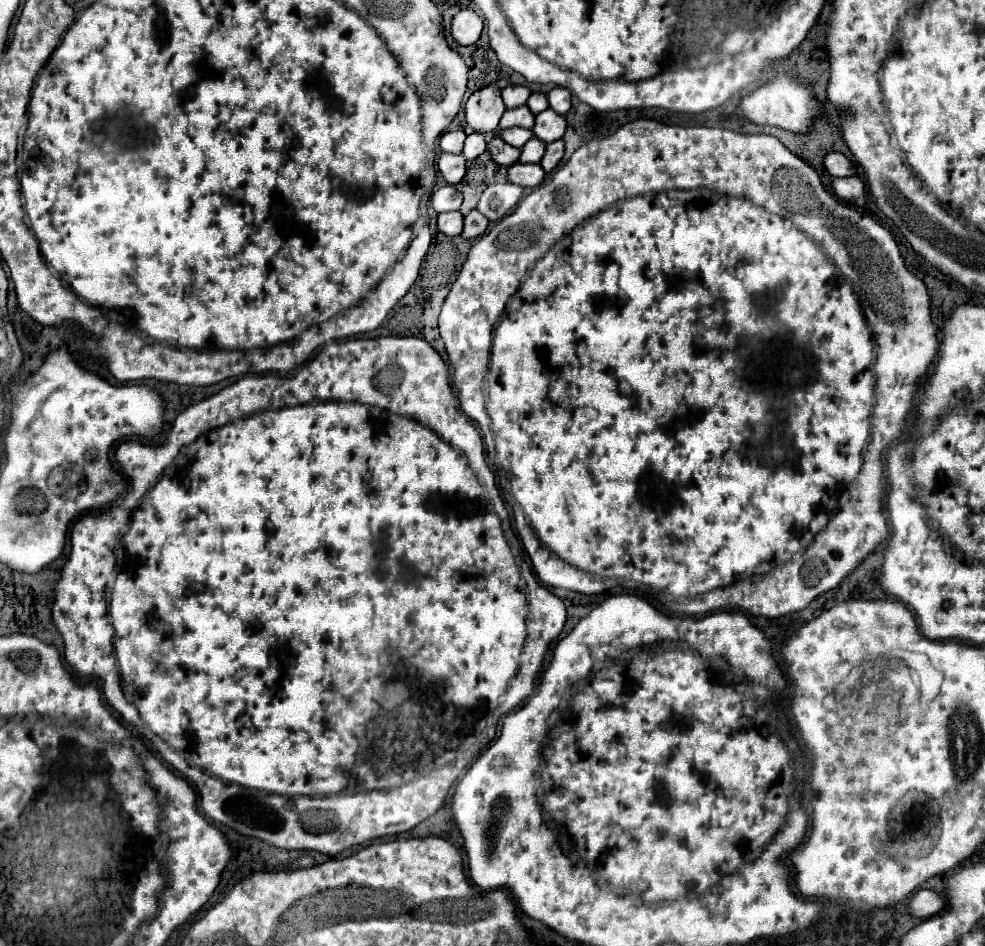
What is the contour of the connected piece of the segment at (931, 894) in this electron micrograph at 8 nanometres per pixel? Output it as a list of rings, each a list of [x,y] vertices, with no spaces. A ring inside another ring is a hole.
[[[919,890],[911,902],[909,902],[911,914],[917,918],[929,918],[941,912],[941,908],[945,908],[945,898],[941,894],[937,894],[935,890]]]

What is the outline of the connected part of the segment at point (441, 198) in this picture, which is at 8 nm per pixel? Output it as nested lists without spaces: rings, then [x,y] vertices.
[[[445,184],[443,188],[439,188],[433,196],[431,196],[431,206],[435,208],[435,212],[451,212],[451,210],[459,210],[463,202],[463,196],[461,192],[451,186],[451,184]]]

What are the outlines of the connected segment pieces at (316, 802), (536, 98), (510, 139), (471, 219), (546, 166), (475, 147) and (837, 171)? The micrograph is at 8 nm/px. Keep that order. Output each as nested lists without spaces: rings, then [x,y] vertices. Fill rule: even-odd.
[[[380,336],[380,337],[375,337],[375,338],[366,338],[366,337],[363,337],[363,338],[362,338],[362,337],[355,337],[355,338],[348,338],[348,339],[342,339],[342,340],[339,340],[339,342],[331,342],[331,344],[327,344],[327,346],[323,346],[323,348],[321,348],[321,350],[319,350],[319,354],[317,354],[317,356],[315,356],[315,358],[313,358],[313,360],[311,360],[311,362],[307,362],[307,364],[303,364],[303,366],[301,366],[301,368],[299,368],[299,370],[295,370],[295,373],[294,373],[294,374],[293,374],[293,376],[290,376],[290,375],[288,375],[288,376],[278,376],[278,375],[277,375],[277,376],[274,376],[274,373],[269,373],[269,376],[268,376],[268,373],[266,373],[266,374],[262,374],[262,375],[260,375],[260,376],[258,376],[258,375],[256,375],[256,374],[254,374],[254,375],[253,375],[253,376],[252,376],[252,374],[246,374],[246,375],[244,375],[244,376],[242,376],[242,377],[240,377],[240,378],[239,378],[239,379],[238,379],[238,380],[237,380],[237,382],[233,382],[233,384],[229,384],[229,386],[227,386],[227,388],[223,388],[223,390],[221,390],[221,392],[217,392],[217,394],[213,394],[213,396],[209,396],[209,398],[205,398],[205,400],[201,400],[201,402],[197,402],[197,404],[193,404],[193,406],[189,406],[189,408],[187,408],[187,410],[183,410],[183,412],[181,412],[181,414],[179,414],[179,416],[177,416],[177,418],[175,418],[175,422],[173,422],[173,426],[171,426],[171,430],[169,430],[169,434],[167,434],[167,440],[165,440],[165,442],[163,442],[163,444],[159,444],[159,446],[151,446],[151,444],[145,444],[145,442],[139,442],[139,440],[127,440],[127,442],[121,442],[121,444],[119,444],[119,448],[117,448],[117,450],[115,450],[115,460],[117,460],[117,464],[119,464],[119,468],[121,468],[121,474],[123,474],[123,476],[125,476],[125,478],[127,478],[127,488],[129,488],[129,486],[131,486],[131,490],[125,490],[125,492],[123,492],[123,496],[121,496],[121,500],[119,500],[119,504],[117,504],[117,502],[115,502],[115,506],[111,506],[111,508],[107,508],[107,510],[105,510],[105,512],[95,512],[95,514],[91,514],[91,516],[81,516],[81,518],[79,518],[79,520],[77,520],[77,522],[75,522],[75,524],[73,524],[73,528],[71,528],[71,554],[69,554],[69,560],[67,560],[67,562],[65,562],[65,564],[63,564],[63,568],[61,568],[61,578],[59,578],[59,580],[57,580],[57,584],[55,584],[55,602],[53,602],[53,608],[51,608],[51,618],[53,618],[53,624],[55,624],[55,626],[57,626],[57,632],[59,632],[59,634],[61,634],[61,638],[63,638],[63,644],[65,644],[65,660],[67,660],[67,664],[69,664],[69,666],[71,666],[71,668],[73,668],[73,670],[75,670],[75,672],[77,672],[77,676],[79,676],[79,678],[85,678],[85,680],[91,680],[91,682],[97,682],[97,684],[99,684],[99,688],[101,688],[101,690],[103,690],[103,694],[105,694],[105,700],[107,700],[107,704],[109,704],[109,706],[111,706],[111,708],[113,708],[113,710],[115,710],[115,712],[117,712],[117,714],[119,714],[119,716],[121,716],[121,718],[123,718],[123,720],[125,720],[125,722],[129,722],[129,724],[135,724],[135,722],[137,722],[137,718],[139,718],[139,716],[141,716],[141,720],[143,720],[143,722],[145,722],[145,724],[147,724],[147,728],[149,728],[149,730],[151,730],[151,732],[153,732],[153,734],[157,734],[157,736],[161,736],[161,738],[163,738],[163,740],[165,740],[165,742],[167,742],[167,744],[169,744],[169,748],[163,748],[163,750],[159,750],[159,752],[161,752],[161,756],[163,756],[163,758],[165,758],[165,762],[169,762],[169,764],[171,764],[171,766],[173,766],[173,768],[175,768],[175,770],[177,770],[177,772],[179,772],[179,774],[181,774],[181,776],[185,776],[185,780],[189,780],[189,782],[193,782],[193,786],[195,786],[195,788],[197,788],[197,792],[199,792],[199,796],[201,796],[201,800],[199,800],[199,806],[201,806],[201,810],[203,810],[203,814],[205,814],[205,816],[209,816],[209,818],[211,818],[211,820],[213,820],[213,822],[217,822],[217,824],[223,824],[223,826],[229,826],[229,828],[233,828],[233,830],[237,830],[237,832],[239,832],[239,834],[243,834],[243,836],[253,836],[253,838],[259,838],[259,840],[263,840],[263,842],[269,842],[269,844],[273,844],[273,846],[277,846],[277,848],[283,848],[283,850],[315,850],[315,852],[321,852],[321,854],[327,854],[327,856],[335,856],[335,854],[339,854],[339,852],[343,852],[343,850],[347,850],[347,848],[351,848],[351,846],[359,846],[359,844],[365,844],[365,842],[369,842],[369,840],[373,840],[373,838],[381,838],[381,836],[393,836],[393,834],[401,834],[401,832],[407,832],[407,830],[411,830],[411,828],[415,828],[415,826],[417,826],[417,824],[419,824],[419,822],[423,822],[423,820],[427,820],[427,818],[429,818],[429,816],[433,816],[433,814],[435,814],[435,812],[437,812],[437,810],[439,810],[439,808],[441,808],[441,806],[443,806],[443,802],[445,802],[445,796],[447,796],[447,794],[449,794],[449,788],[451,788],[451,786],[453,786],[453,782],[455,782],[455,780],[457,780],[457,778],[459,778],[459,776],[461,776],[461,771],[462,771],[462,770],[463,770],[463,769],[464,769],[464,768],[465,768],[465,767],[464,767],[464,765],[465,765],[465,766],[466,766],[466,764],[467,764],[467,766],[469,766],[469,764],[471,764],[471,762],[473,762],[473,760],[475,760],[475,758],[477,758],[477,756],[479,756],[479,752],[481,752],[481,750],[483,750],[483,748],[487,748],[487,744],[489,744],[489,742],[491,742],[491,740],[493,740],[493,738],[495,738],[495,730],[497,730],[497,724],[495,724],[495,728],[489,728],[489,724],[487,724],[487,722],[485,722],[485,718],[487,718],[487,716],[492,716],[492,717],[493,717],[493,721],[496,721],[496,722],[497,722],[497,721],[498,721],[498,720],[499,720],[499,719],[500,719],[500,718],[501,718],[501,717],[499,717],[499,716],[504,716],[504,715],[503,715],[503,714],[505,714],[505,715],[506,715],[506,714],[509,714],[509,712],[511,712],[511,710],[513,710],[513,708],[517,708],[517,706],[519,706],[519,704],[523,704],[523,702],[525,702],[525,698],[529,698],[529,696],[531,696],[531,694],[533,694],[533,692],[535,692],[535,680],[537,680],[537,676],[539,676],[539,672],[541,672],[541,668],[543,668],[543,658],[545,658],[545,652],[547,652],[547,648],[549,648],[549,644],[551,644],[551,642],[553,642],[553,640],[555,640],[555,638],[557,638],[557,636],[559,636],[559,634],[561,634],[561,630],[563,630],[563,624],[565,624],[565,604],[563,604],[563,602],[561,602],[561,600],[559,600],[559,598],[557,598],[557,596],[555,596],[555,594],[551,594],[551,592],[549,592],[549,590],[545,590],[545,588],[543,588],[543,586],[541,586],[541,584],[539,584],[539,582],[537,582],[537,580],[535,580],[535,576],[533,576],[533,572],[531,572],[531,565],[530,565],[530,563],[529,563],[529,562],[528,562],[528,561],[527,561],[527,559],[526,559],[526,556],[525,556],[525,554],[524,554],[524,551],[523,551],[523,550],[521,550],[521,546],[522,546],[522,544],[521,544],[521,542],[520,542],[520,541],[519,541],[519,539],[518,539],[518,536],[517,536],[517,533],[516,533],[516,532],[515,532],[515,530],[514,530],[514,529],[513,529],[513,528],[512,528],[512,524],[509,524],[509,514],[507,514],[507,510],[505,510],[505,503],[504,503],[504,501],[503,501],[503,499],[502,499],[502,497],[501,497],[501,495],[500,495],[500,491],[499,491],[499,488],[498,488],[498,486],[497,486],[497,485],[495,485],[495,486],[493,486],[493,482],[495,482],[495,480],[493,480],[493,474],[491,474],[491,470],[489,470],[489,468],[487,468],[487,464],[485,464],[485,458],[483,458],[483,440],[481,440],[481,434],[479,434],[479,430],[477,430],[477,428],[475,428],[475,426],[473,426],[473,424],[471,424],[471,420],[469,420],[469,418],[467,418],[467,416],[465,416],[465,414],[463,414],[463,412],[461,412],[461,410],[459,410],[459,402],[457,402],[457,398],[455,398],[455,394],[453,394],[453,388],[451,388],[451,384],[449,384],[449,368],[447,368],[447,364],[445,364],[445,360],[443,360],[443,358],[441,358],[441,356],[439,356],[439,354],[437,354],[437,352],[435,352],[435,350],[433,350],[433,348],[431,348],[431,346],[429,346],[429,344],[427,344],[427,342],[425,342],[425,340],[421,340],[421,338],[407,338],[407,336]],[[311,400],[343,400],[343,402],[315,402],[315,404],[309,404],[309,402],[311,402]],[[121,536],[123,536],[123,546],[125,546],[125,554],[127,554],[127,556],[129,556],[129,558],[131,558],[131,560],[133,560],[133,562],[131,562],[131,566],[125,566],[125,568],[123,568],[123,570],[121,570],[121,572],[119,572],[119,574],[117,574],[117,580],[115,580],[115,586],[113,586],[113,578],[115,578],[115,556],[113,556],[113,548],[115,548],[115,544],[117,544],[117,542],[119,542],[119,538],[121,538]],[[113,646],[115,646],[115,656],[117,656],[117,662],[119,662],[119,668],[121,668],[121,684],[119,684],[119,668],[117,668],[117,666],[115,666],[115,656],[113,656]],[[121,686],[123,686],[123,692],[127,692],[127,696],[131,696],[131,700],[133,700],[133,704],[135,704],[135,706],[133,706],[133,704],[131,704],[131,702],[127,702],[127,698],[125,698],[125,696],[123,696],[123,692],[121,692]]]
[[[531,94],[529,100],[527,100],[527,106],[529,106],[529,110],[531,110],[533,114],[539,114],[539,112],[543,112],[545,108],[549,108],[547,96],[545,96],[545,94]]]
[[[507,128],[507,130],[501,130],[499,136],[501,136],[501,140],[505,140],[507,144],[511,144],[515,148],[523,148],[523,144],[533,136],[533,132],[527,128]]]
[[[471,210],[465,216],[465,228],[463,228],[461,236],[463,238],[477,238],[487,230],[487,226],[489,226],[489,220],[479,210]]]
[[[557,140],[553,144],[547,144],[547,152],[545,152],[543,160],[541,160],[543,170],[545,172],[551,172],[559,164],[561,156],[563,156],[563,140]]]
[[[473,132],[473,134],[469,134],[469,136],[467,136],[467,140],[465,140],[463,154],[465,154],[465,158],[467,158],[467,160],[473,160],[473,158],[481,156],[481,154],[485,152],[485,148],[487,148],[487,144],[485,144],[483,134]]]
[[[841,152],[827,154],[823,164],[831,176],[853,176],[855,174],[855,166]]]

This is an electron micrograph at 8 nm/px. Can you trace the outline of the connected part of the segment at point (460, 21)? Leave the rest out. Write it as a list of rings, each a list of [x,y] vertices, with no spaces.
[[[461,10],[453,16],[451,34],[457,44],[461,46],[475,44],[481,36],[481,30],[483,30],[483,20],[473,10]]]

